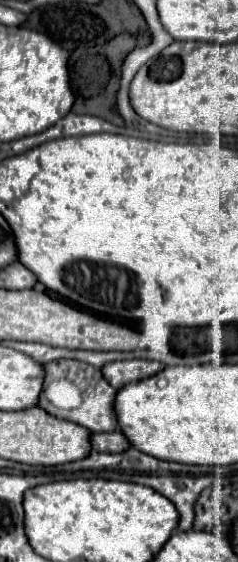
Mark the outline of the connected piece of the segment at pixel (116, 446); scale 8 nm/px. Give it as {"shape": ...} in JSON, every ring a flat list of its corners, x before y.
{"shape":[[119,431,93,433,91,445,93,445,93,451,103,451,103,453,123,453,123,451,131,449,129,439,125,439,125,435,119,435]]}

